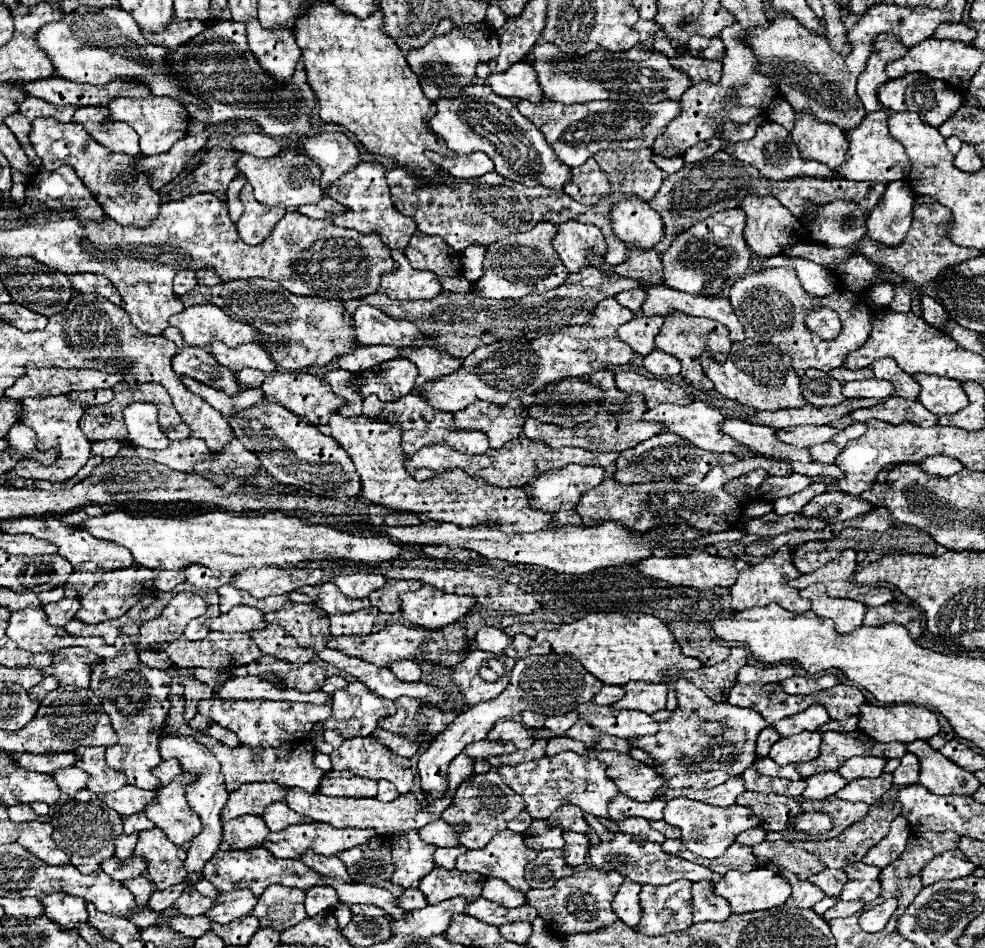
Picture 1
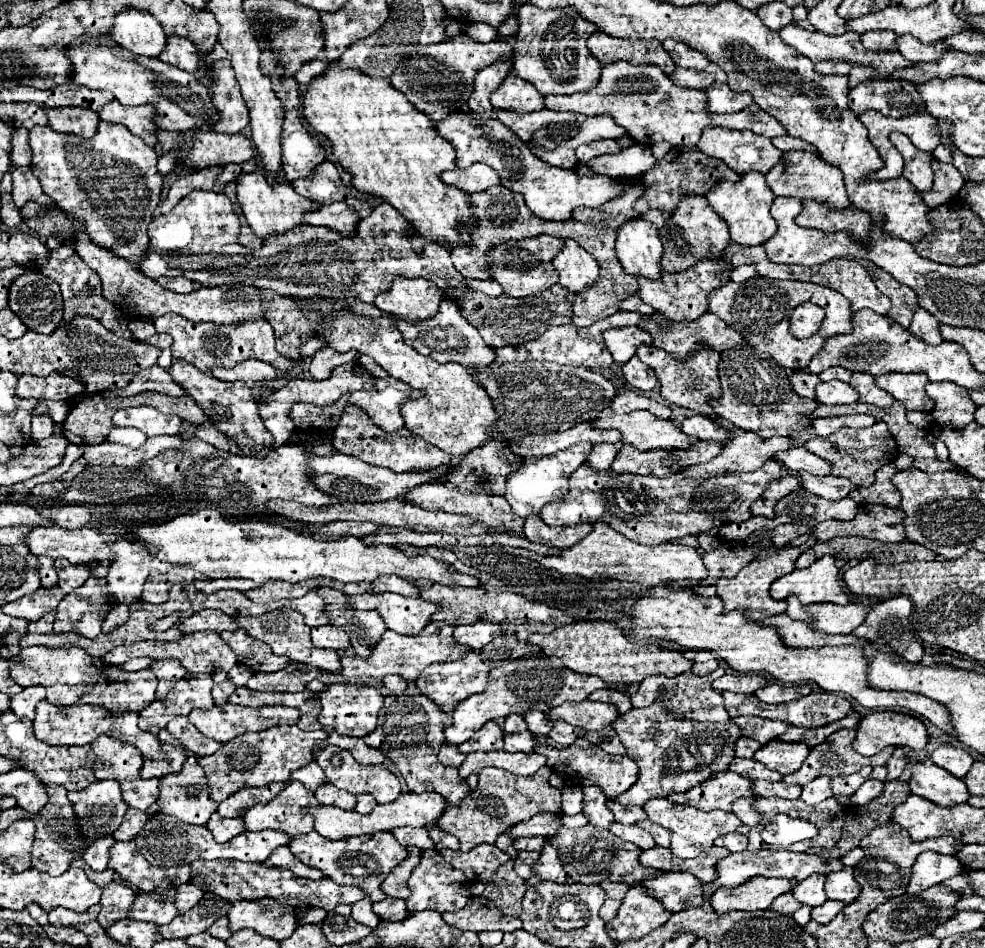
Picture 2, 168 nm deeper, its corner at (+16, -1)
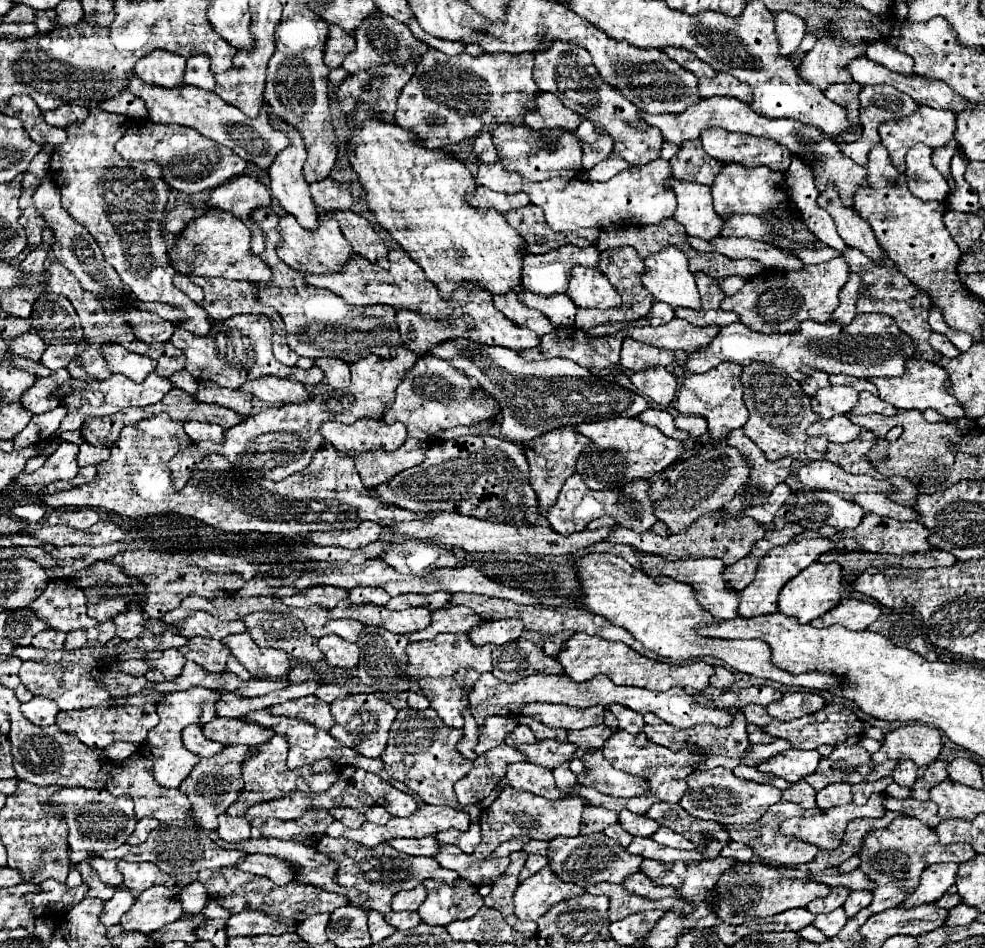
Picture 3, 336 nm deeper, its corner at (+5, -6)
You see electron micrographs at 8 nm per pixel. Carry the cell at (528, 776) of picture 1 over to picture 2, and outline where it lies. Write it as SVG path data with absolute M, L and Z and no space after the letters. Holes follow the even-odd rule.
M582 786L584 800L582 800L582 814L588 818L588 822L596 828L608 828L614 818L612 812L606 806L606 796L598 786Z

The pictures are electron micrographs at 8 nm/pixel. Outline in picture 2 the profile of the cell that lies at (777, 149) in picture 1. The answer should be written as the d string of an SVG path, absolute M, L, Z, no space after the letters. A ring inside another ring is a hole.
M706 128L700 142L698 142L698 148L706 156L724 160L738 174L748 174L748 172L766 174L782 158L782 150L778 150L770 142L770 138L764 138L764 136L754 134L750 130L738 132L738 130L724 130L724 128Z

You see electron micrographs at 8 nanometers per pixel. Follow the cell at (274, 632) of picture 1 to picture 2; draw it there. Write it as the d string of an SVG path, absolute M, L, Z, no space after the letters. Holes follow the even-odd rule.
M242 628L236 632L224 632L222 638L236 652L238 662L248 666L252 672L278 672L290 664L286 656L274 654L268 644L248 636Z

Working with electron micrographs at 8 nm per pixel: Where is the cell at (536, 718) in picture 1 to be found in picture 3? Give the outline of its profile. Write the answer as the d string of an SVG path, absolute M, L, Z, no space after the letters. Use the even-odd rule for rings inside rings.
M517 725L509 735L507 735L507 745L513 745L513 747L517 747L517 745L521 745L521 743L535 743L537 739L535 739L535 735L533 735L533 731L529 729L529 727L525 727L525 725Z

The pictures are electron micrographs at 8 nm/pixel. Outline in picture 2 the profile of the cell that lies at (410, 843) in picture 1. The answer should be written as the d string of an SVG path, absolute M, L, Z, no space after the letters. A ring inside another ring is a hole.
M408 846L406 850L408 850L408 856L396 868L392 868L392 872L382 882L382 890L386 896L394 896L394 898L402 898L402 900L408 898L406 882L408 882L412 870L418 866L422 852L416 850L416 846Z

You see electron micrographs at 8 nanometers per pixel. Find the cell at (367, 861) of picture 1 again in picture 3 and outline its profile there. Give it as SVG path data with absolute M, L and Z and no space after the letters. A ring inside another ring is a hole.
M323 835L323 839L317 843L317 849L323 851L325 855L331 855L331 859L335 859L339 863L337 883L341 883L345 887L355 887L355 889L367 893L369 895L367 907L375 909L383 915L391 911L391 899L395 893L403 891L403 885L413 887L413 885L423 883L425 879L439 879L445 883L459 881L459 873L443 869L433 857L405 855L405 853L395 851L389 843L381 843L379 847L363 847L363 845L355 845L349 839L343 839L343 837L333 839L333 837Z

